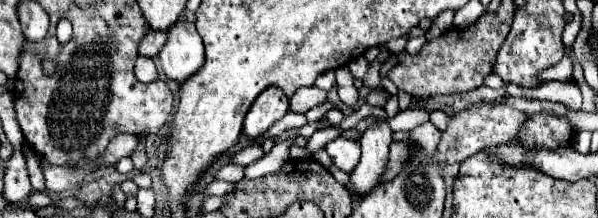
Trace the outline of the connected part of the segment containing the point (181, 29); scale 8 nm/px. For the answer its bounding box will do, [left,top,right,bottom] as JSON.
[159,19,205,83]

